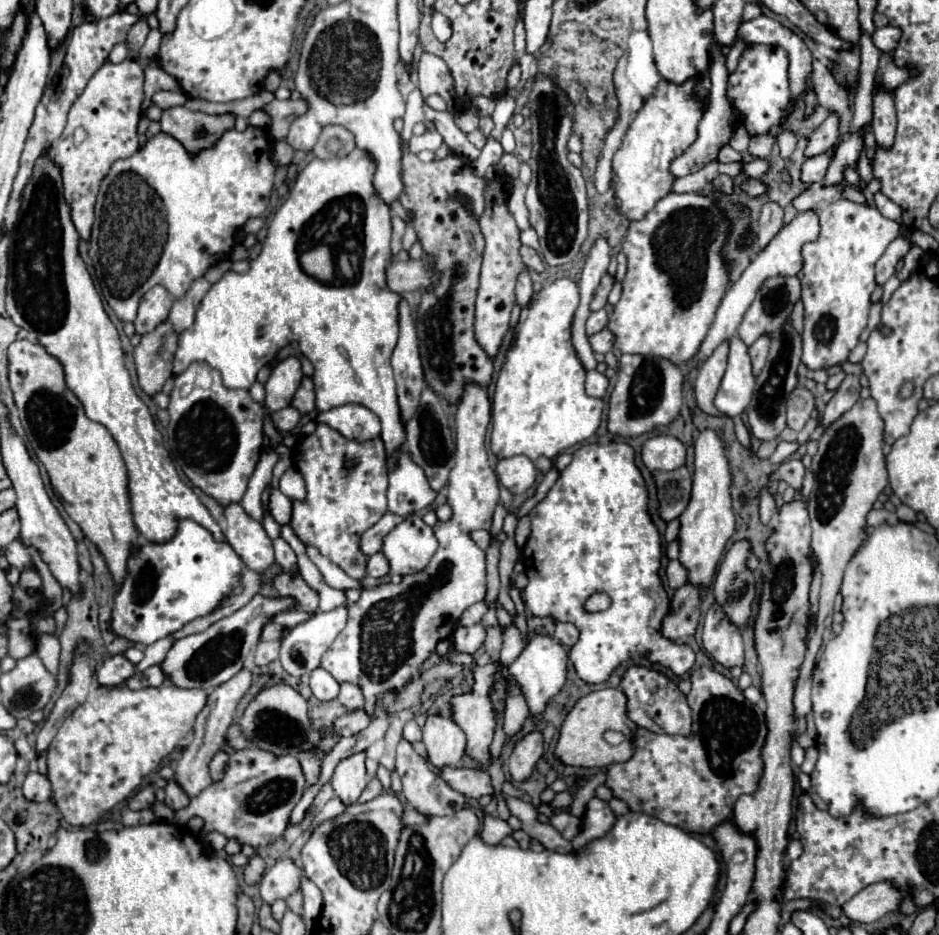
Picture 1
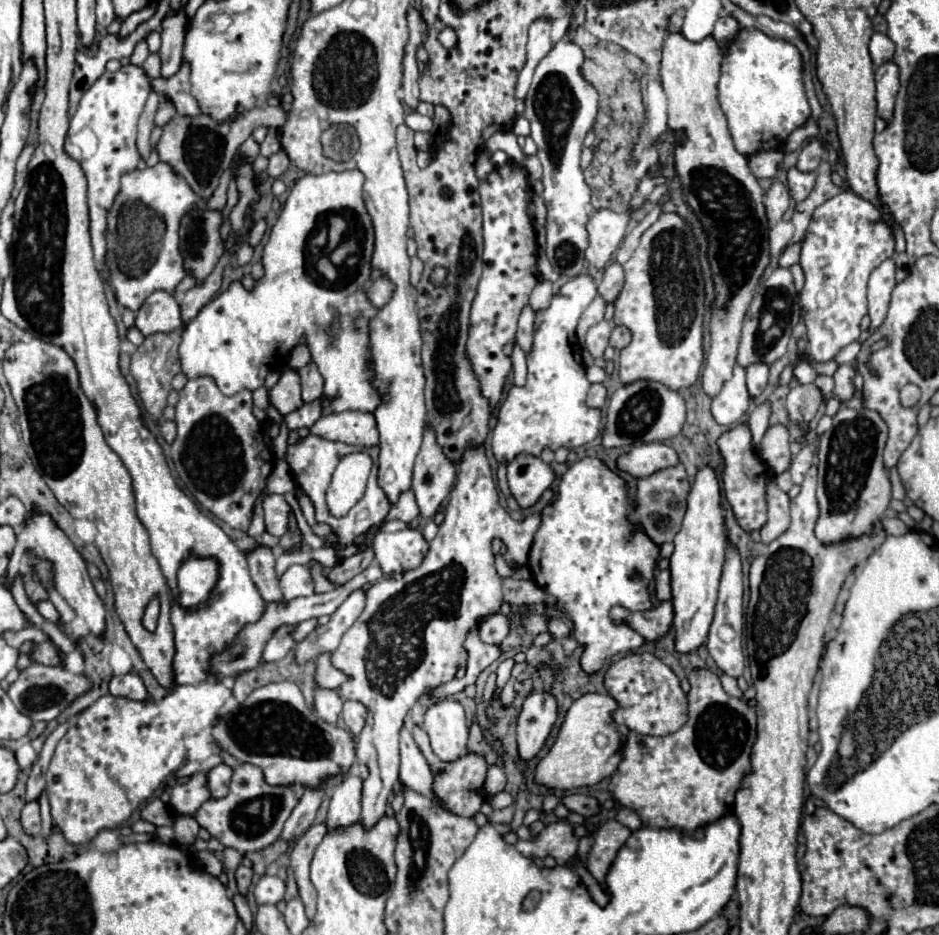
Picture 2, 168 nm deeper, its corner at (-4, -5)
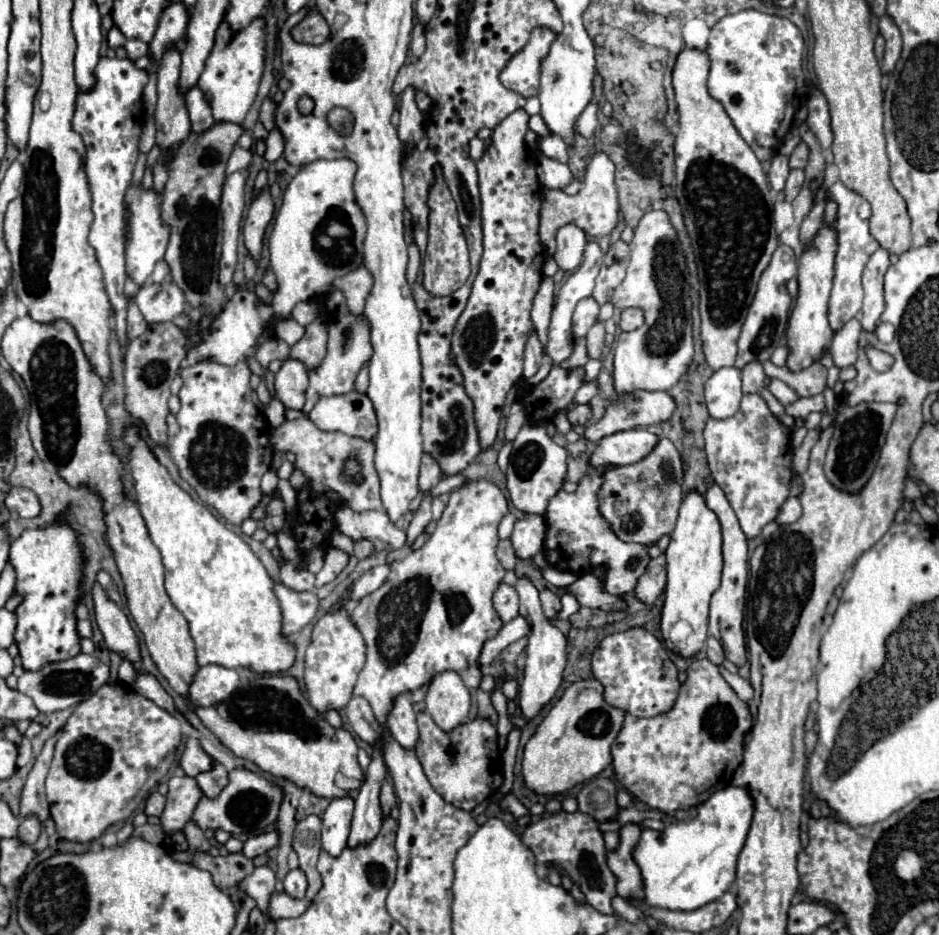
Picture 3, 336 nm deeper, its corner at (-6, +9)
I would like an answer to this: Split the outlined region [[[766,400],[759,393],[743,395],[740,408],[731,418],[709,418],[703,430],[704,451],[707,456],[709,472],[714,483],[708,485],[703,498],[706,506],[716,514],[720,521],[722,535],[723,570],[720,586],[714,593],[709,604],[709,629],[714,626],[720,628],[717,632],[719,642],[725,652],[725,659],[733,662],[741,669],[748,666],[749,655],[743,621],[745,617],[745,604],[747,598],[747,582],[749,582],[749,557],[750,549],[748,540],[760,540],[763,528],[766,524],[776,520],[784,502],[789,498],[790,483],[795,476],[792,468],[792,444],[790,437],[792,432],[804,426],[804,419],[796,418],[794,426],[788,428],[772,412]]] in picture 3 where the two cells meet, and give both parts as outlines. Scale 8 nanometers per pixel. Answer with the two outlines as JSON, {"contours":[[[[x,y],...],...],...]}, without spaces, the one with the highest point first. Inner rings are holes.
{"contours":[[[[759,393],[743,395],[740,408],[731,418],[709,418],[703,430],[704,451],[707,456],[709,472],[718,484],[730,506],[734,509],[740,529],[743,530],[746,539],[760,540],[763,528],[766,524],[776,520],[784,502],[789,498],[790,483],[795,476],[792,468],[792,444],[790,437],[792,432],[804,426],[804,419],[796,418],[794,426],[788,428],[772,412],[766,400]]],[[[715,483],[707,487],[703,498],[706,506],[716,514],[718,521],[720,521],[723,554],[723,570],[720,586],[712,593],[709,604],[709,629],[711,631],[714,630],[714,626],[720,628],[720,634],[717,632],[717,636],[725,652],[725,659],[733,662],[733,664],[742,669],[744,668],[743,664],[746,667],[749,661],[743,621],[748,593],[747,582],[749,582],[749,557],[751,551],[748,539],[746,539],[743,530],[740,529],[738,517],[732,506],[730,506],[730,502],[726,499],[722,488]]]]}

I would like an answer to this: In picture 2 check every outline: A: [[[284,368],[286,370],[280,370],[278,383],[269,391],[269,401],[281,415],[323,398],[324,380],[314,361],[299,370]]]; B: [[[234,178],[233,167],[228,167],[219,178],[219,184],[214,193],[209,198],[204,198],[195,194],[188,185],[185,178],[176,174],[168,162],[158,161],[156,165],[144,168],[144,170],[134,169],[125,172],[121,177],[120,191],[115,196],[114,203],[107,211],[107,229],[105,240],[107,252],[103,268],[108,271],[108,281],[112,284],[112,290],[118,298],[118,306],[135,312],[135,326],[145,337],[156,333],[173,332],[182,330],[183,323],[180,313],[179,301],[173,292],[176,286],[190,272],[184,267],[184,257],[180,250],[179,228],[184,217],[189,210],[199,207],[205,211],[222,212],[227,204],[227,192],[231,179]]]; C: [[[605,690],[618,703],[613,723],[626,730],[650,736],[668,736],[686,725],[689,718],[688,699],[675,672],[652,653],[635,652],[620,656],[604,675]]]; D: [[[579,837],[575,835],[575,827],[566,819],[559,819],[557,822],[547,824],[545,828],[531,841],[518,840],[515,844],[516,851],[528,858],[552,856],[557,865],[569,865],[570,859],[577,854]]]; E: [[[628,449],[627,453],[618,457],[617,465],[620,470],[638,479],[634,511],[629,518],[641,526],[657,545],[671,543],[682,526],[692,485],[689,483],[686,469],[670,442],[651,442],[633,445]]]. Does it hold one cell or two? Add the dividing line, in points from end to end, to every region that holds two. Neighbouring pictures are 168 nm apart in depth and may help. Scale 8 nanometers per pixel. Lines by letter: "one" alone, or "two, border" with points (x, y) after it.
A: two, border (296, 370), (300, 378), (300, 397), (304, 402)
B: two, border (172, 293), (164, 289), (155, 290), (135, 313)
C: one
D: one
E: two, border (679, 463), (658, 471), (638, 479)

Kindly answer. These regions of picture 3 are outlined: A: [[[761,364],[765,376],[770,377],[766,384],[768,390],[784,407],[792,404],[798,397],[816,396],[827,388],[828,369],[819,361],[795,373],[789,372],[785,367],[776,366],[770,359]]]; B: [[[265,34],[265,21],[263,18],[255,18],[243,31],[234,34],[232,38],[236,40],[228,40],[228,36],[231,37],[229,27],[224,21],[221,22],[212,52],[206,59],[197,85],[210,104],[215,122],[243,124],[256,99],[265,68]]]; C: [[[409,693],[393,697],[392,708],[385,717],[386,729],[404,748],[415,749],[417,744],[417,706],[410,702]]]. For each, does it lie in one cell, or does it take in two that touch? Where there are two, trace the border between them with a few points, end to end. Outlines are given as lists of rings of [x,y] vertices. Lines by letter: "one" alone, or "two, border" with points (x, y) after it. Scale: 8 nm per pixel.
A: two, border (770, 379), (772, 377), (781, 379), (799, 396)
B: one
C: one

